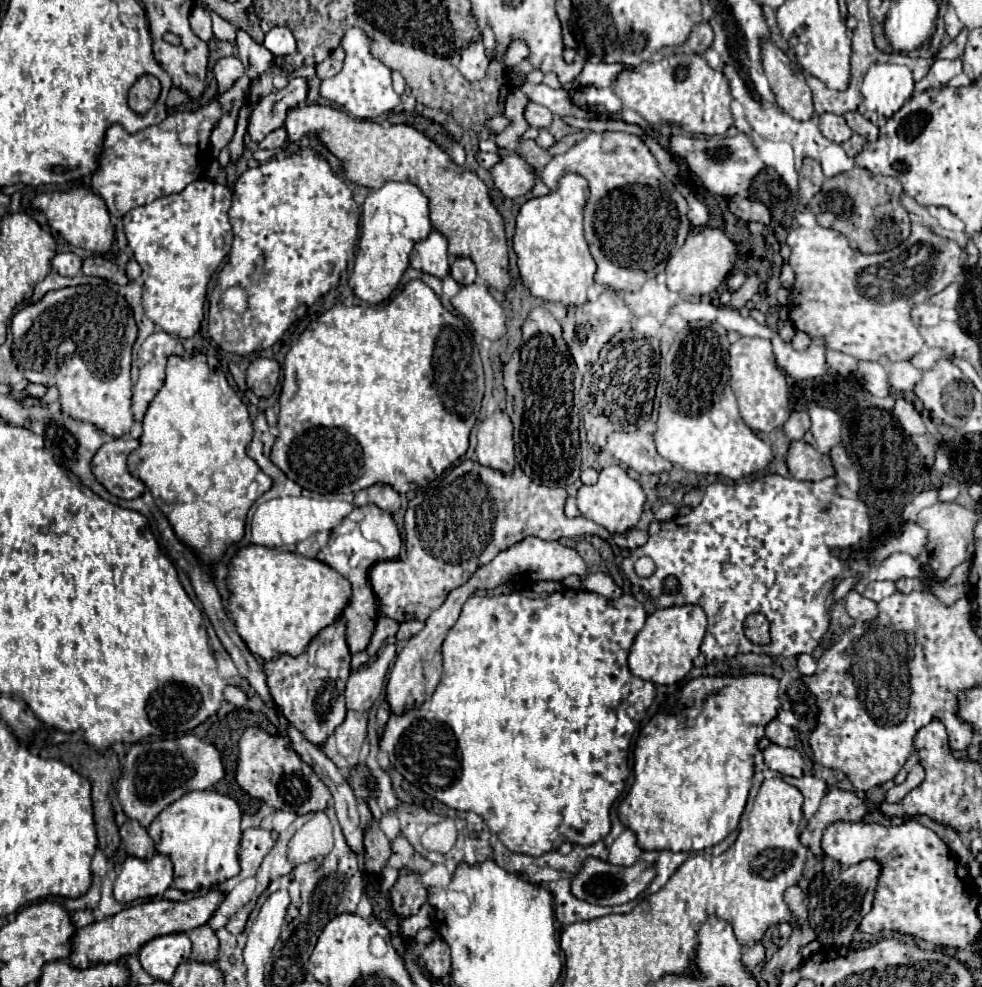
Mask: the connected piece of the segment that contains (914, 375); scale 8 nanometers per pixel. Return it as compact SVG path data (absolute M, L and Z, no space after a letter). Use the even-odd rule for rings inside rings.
M911 362L893 364L893 388L899 392L911 392L921 380L923 370L915 368Z

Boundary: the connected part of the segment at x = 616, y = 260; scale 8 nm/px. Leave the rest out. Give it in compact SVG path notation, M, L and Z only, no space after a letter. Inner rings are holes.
M589 132L565 154L555 156L545 166L541 180L549 190L555 190L559 176L567 172L577 172L589 182L591 196L585 208L585 238L597 262L595 282L609 286L611 290L639 290L649 278L657 276L665 268L665 262L683 246L683 240L691 230L687 218L687 200L679 194L675 184L663 176L645 142L627 132Z

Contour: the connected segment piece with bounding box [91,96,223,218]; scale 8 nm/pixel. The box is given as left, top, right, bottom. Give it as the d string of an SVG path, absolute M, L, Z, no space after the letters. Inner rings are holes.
M217 96L193 112L169 114L161 124L135 134L113 124L105 132L103 148L97 156L97 170L91 178L91 188L105 200L109 214L123 218L131 208L145 206L159 196L177 194L189 182L203 178L213 156L209 138L221 116L223 110Z

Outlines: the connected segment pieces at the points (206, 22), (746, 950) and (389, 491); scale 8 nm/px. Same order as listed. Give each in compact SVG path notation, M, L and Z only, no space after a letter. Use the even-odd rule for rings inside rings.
M195 6L193 12L191 12L191 16L189 16L189 22L191 22L191 30L195 32L195 36L199 36L203 42L209 42L213 38L211 16L203 8Z
M757 942L753 946L743 946L743 964L747 966L747 970L755 968L763 960L765 960L765 946L763 946L763 942Z
M375 484L355 494L355 506L377 504L385 512L397 512L401 508L401 496L387 484Z

